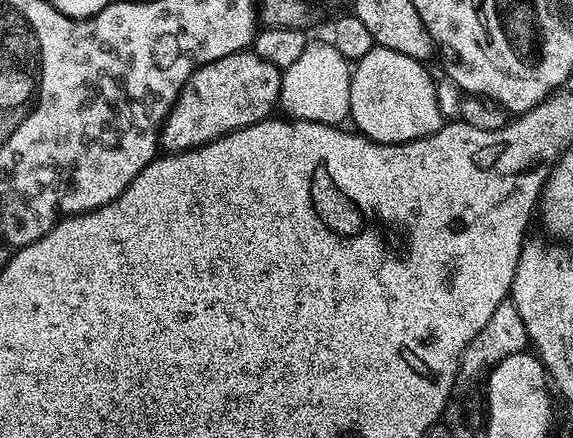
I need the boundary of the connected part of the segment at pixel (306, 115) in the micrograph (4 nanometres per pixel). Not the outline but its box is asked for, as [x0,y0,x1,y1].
[279,41,352,126]

